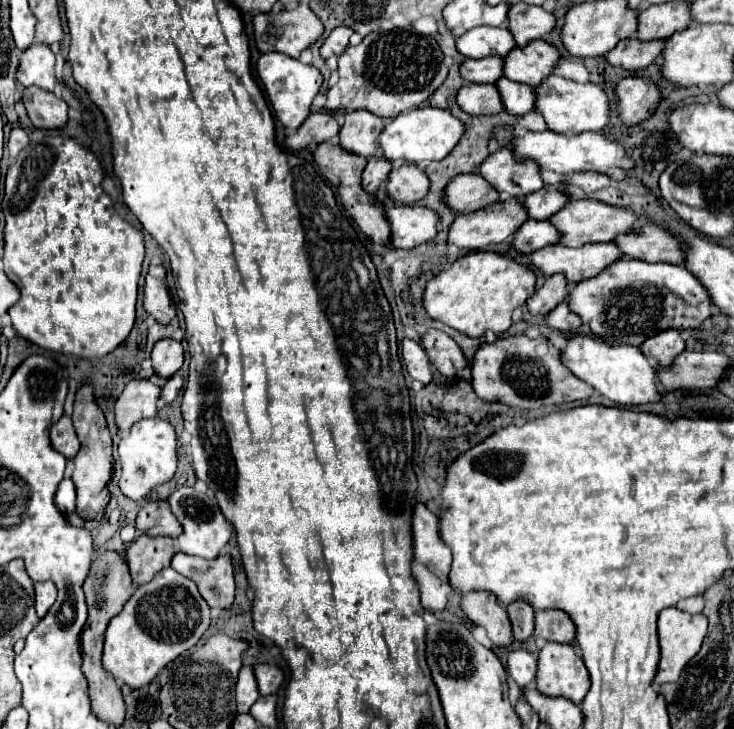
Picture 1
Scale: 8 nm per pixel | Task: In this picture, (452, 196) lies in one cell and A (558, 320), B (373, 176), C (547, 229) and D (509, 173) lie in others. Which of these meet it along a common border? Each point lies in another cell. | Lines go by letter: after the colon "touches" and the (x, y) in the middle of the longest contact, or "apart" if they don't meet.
A: apart
B: apart
C: apart
D: touches (487, 182)

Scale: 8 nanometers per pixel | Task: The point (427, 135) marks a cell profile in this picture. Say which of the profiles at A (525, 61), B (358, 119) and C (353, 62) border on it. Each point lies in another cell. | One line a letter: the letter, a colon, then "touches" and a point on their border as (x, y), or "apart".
A: apart
B: touches (376, 139)
C: touches (406, 111)

